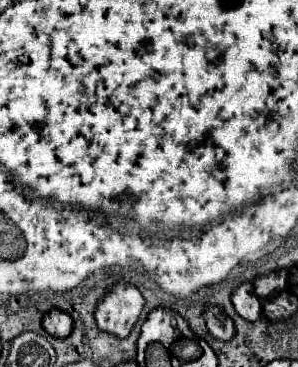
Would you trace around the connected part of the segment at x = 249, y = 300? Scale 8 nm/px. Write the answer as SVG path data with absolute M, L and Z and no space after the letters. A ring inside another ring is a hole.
M249 281L241 283L233 295L231 295L231 301L233 301L233 307L235 311L247 319L247 321L257 321L261 317L261 299L255 295L253 291L253 285Z

